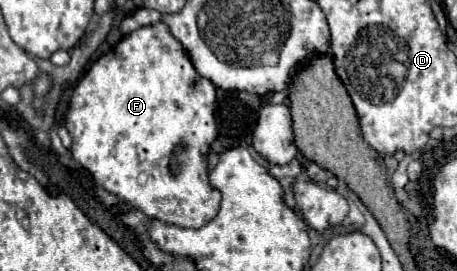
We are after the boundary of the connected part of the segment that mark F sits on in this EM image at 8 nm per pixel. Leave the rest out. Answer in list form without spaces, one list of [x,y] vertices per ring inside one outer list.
[[[156,24],[156,26],[144,26],[144,28],[138,28],[134,32],[130,32],[128,36],[124,36],[120,40],[120,44],[110,50],[108,54],[104,54],[98,62],[94,62],[90,66],[90,70],[80,78],[78,86],[74,88],[72,96],[70,96],[70,104],[68,104],[68,112],[66,112],[66,128],[72,136],[72,156],[74,160],[86,168],[96,184],[100,188],[104,188],[106,192],[122,198],[124,202],[128,202],[130,206],[142,210],[146,216],[154,218],[154,220],[160,220],[164,224],[174,224],[174,226],[182,226],[182,228],[200,228],[200,226],[206,226],[220,210],[220,190],[216,190],[212,184],[210,184],[210,170],[208,170],[208,152],[210,152],[210,144],[216,140],[218,136],[218,124],[216,124],[216,116],[214,116],[214,110],[216,110],[216,88],[210,80],[202,78],[196,68],[192,66],[188,54],[184,52],[184,48],[180,46],[180,42],[176,42],[172,38],[172,34],[168,32],[168,26],[164,24]]]

